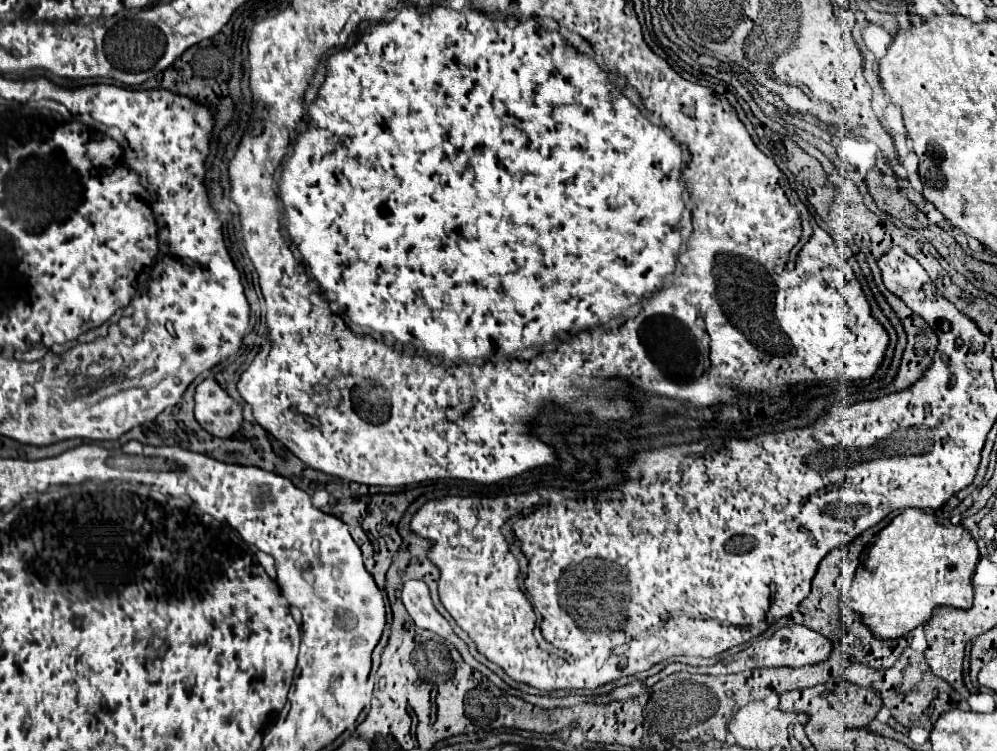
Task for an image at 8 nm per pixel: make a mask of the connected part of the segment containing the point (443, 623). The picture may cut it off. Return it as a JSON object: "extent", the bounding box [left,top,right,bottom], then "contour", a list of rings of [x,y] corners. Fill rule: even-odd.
{"extent":[402,581,502,685],"contour":[[[408,581],[408,583],[404,583],[402,601],[404,601],[404,605],[406,605],[410,617],[414,619],[414,623],[416,623],[418,627],[430,629],[430,631],[442,635],[444,639],[448,639],[448,641],[460,651],[462,659],[464,659],[470,667],[474,667],[474,669],[478,669],[482,675],[486,675],[494,685],[498,685],[498,683],[502,681],[494,671],[490,671],[488,667],[484,667],[482,663],[478,663],[478,661],[468,653],[466,643],[452,631],[450,623],[436,611],[436,607],[434,607],[434,603],[432,603],[432,599],[430,599],[430,591],[428,591],[428,587],[426,587],[424,581]]]}

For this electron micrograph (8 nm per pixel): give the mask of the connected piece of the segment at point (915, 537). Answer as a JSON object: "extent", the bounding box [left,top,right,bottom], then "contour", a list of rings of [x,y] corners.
{"extent":[846,509,980,641],"contour":[[[902,509],[890,521],[888,527],[876,533],[872,547],[868,549],[864,561],[856,569],[846,607],[852,613],[860,615],[860,621],[880,641],[906,637],[916,627],[926,625],[932,619],[932,611],[936,607],[954,607],[954,609],[972,607],[974,603],[972,573],[978,559],[980,555],[976,541],[972,539],[970,531],[966,531],[962,525],[952,525],[948,519],[940,519],[920,509]]]}

